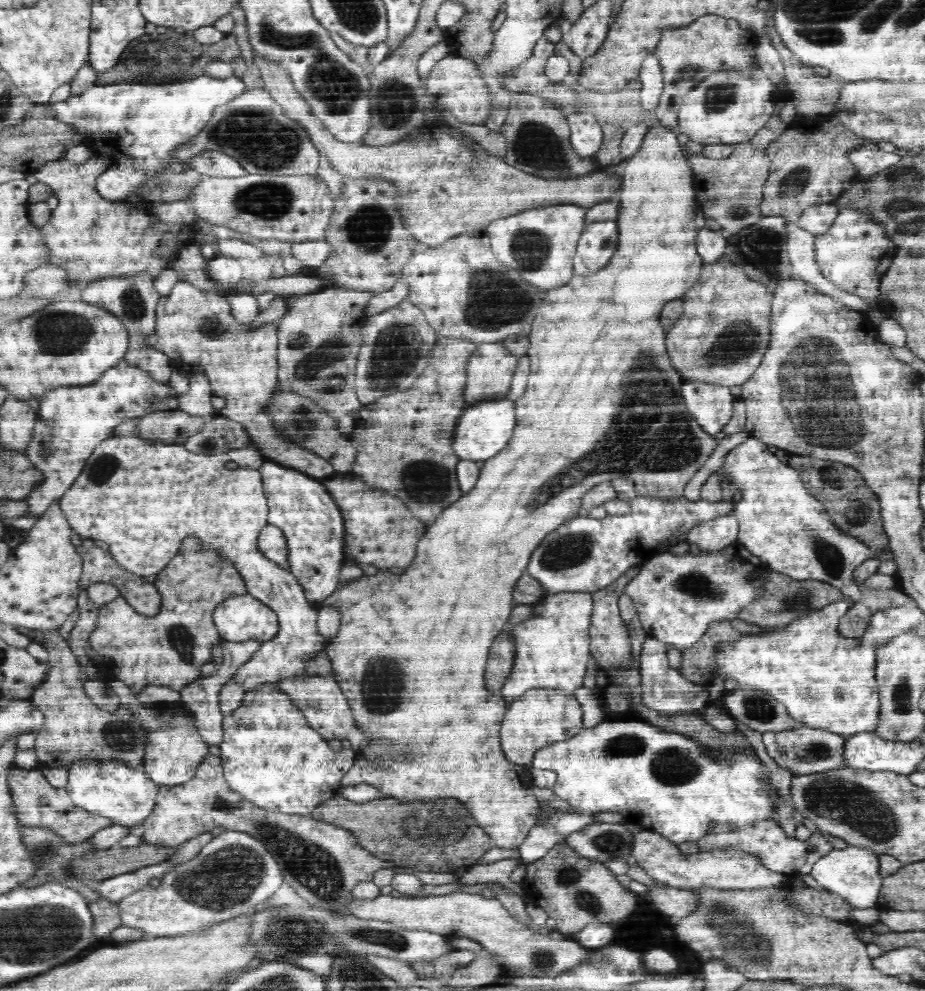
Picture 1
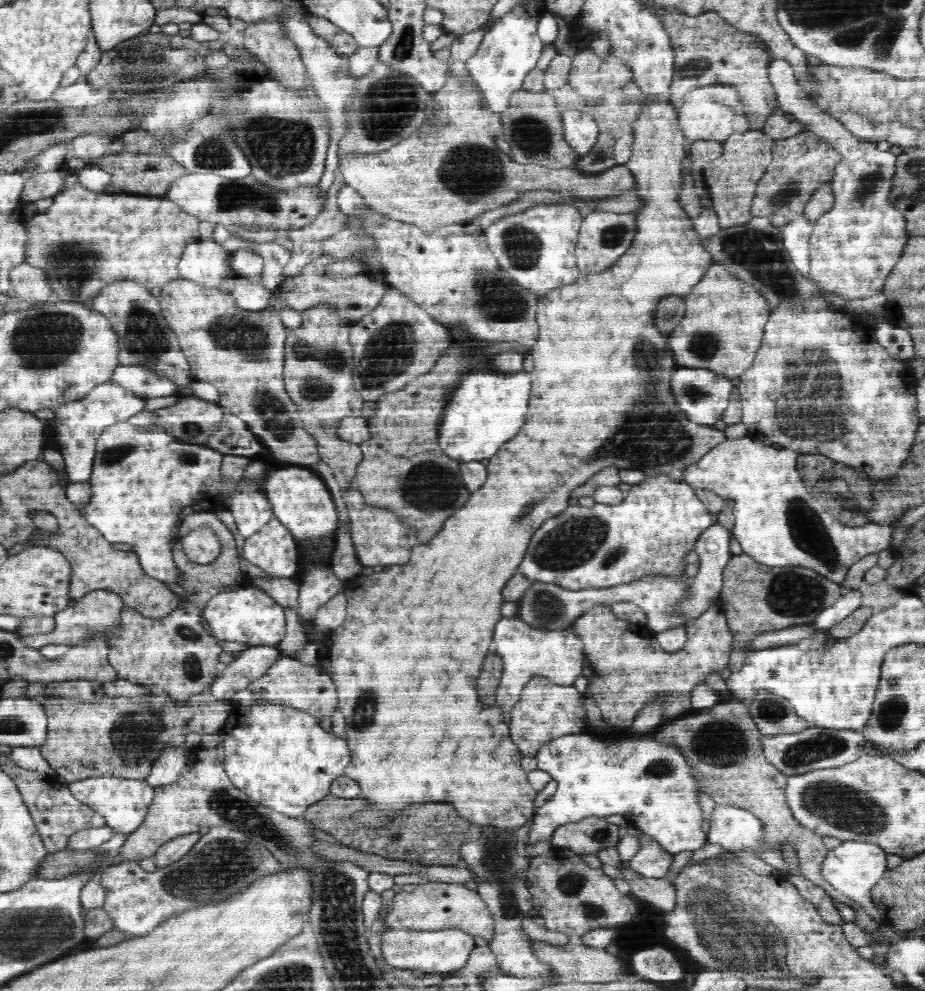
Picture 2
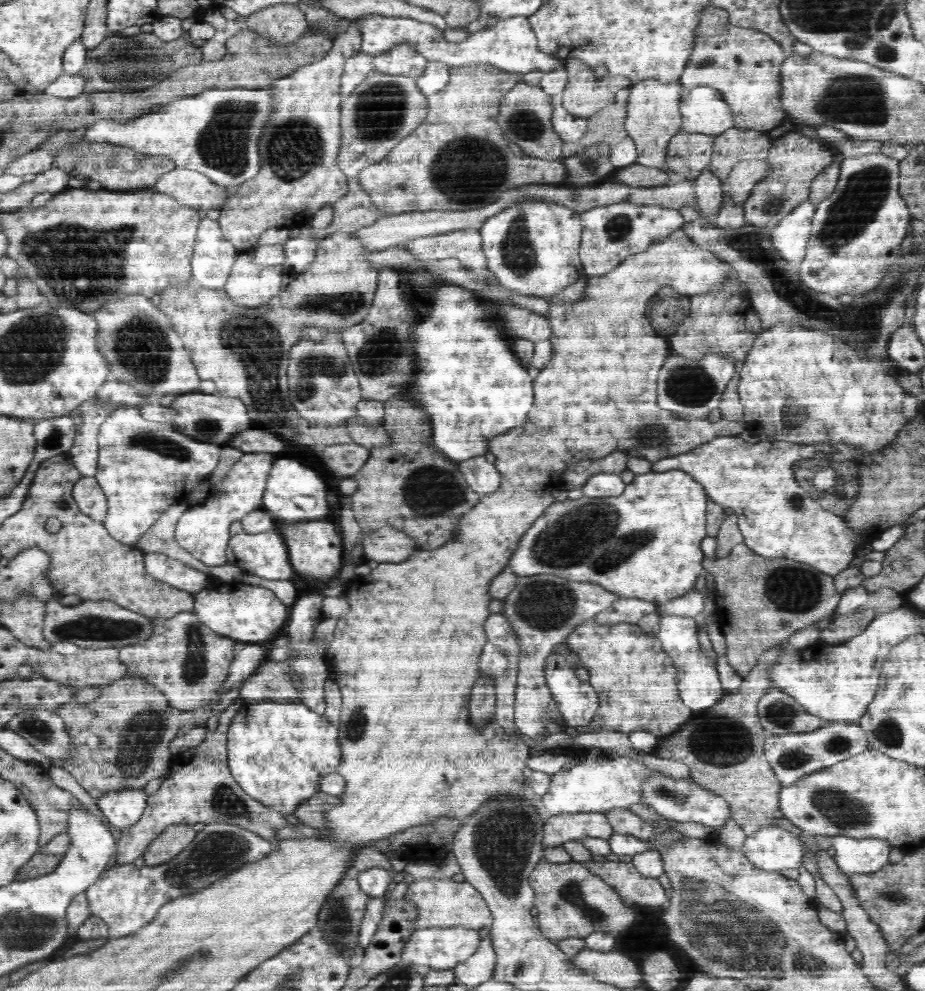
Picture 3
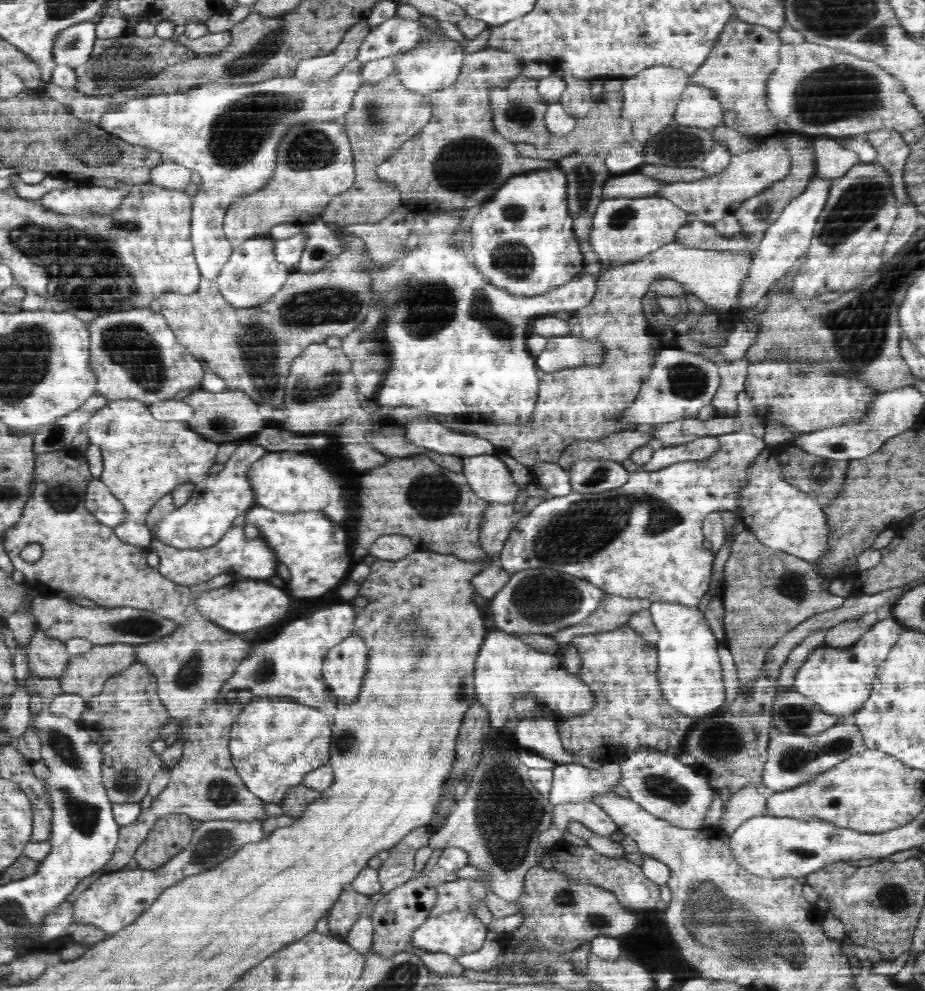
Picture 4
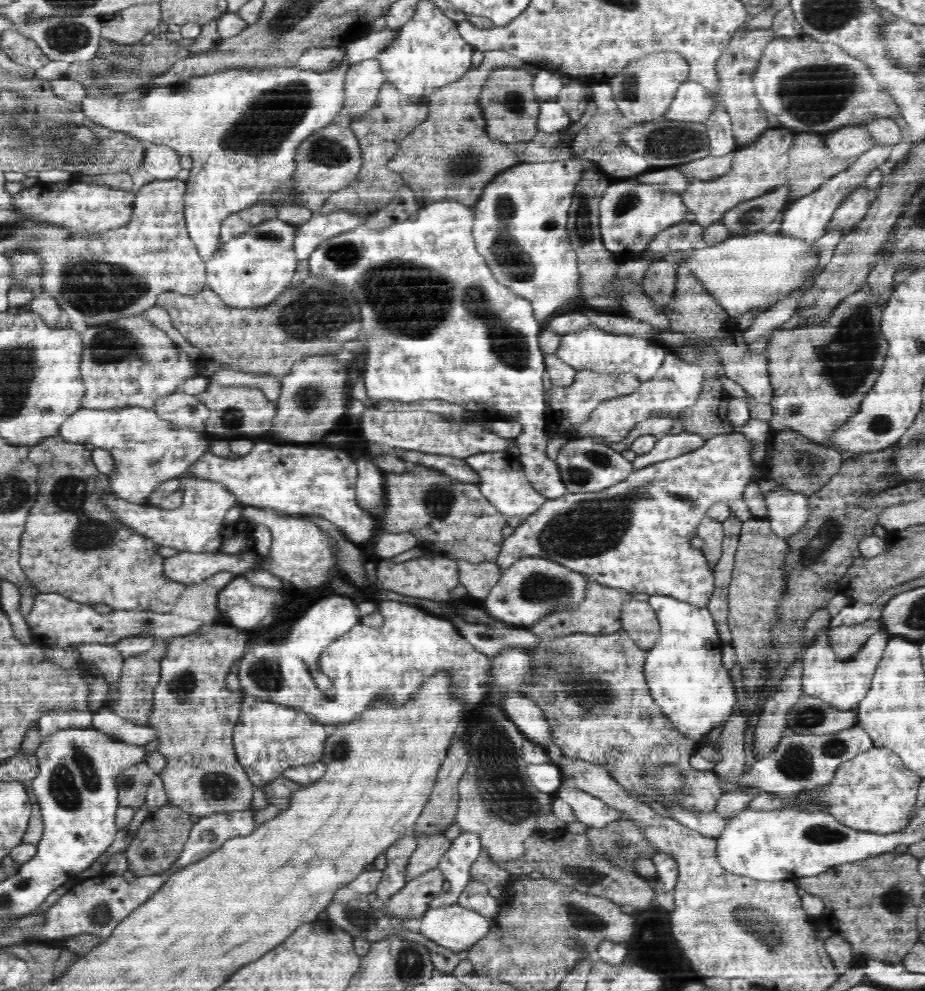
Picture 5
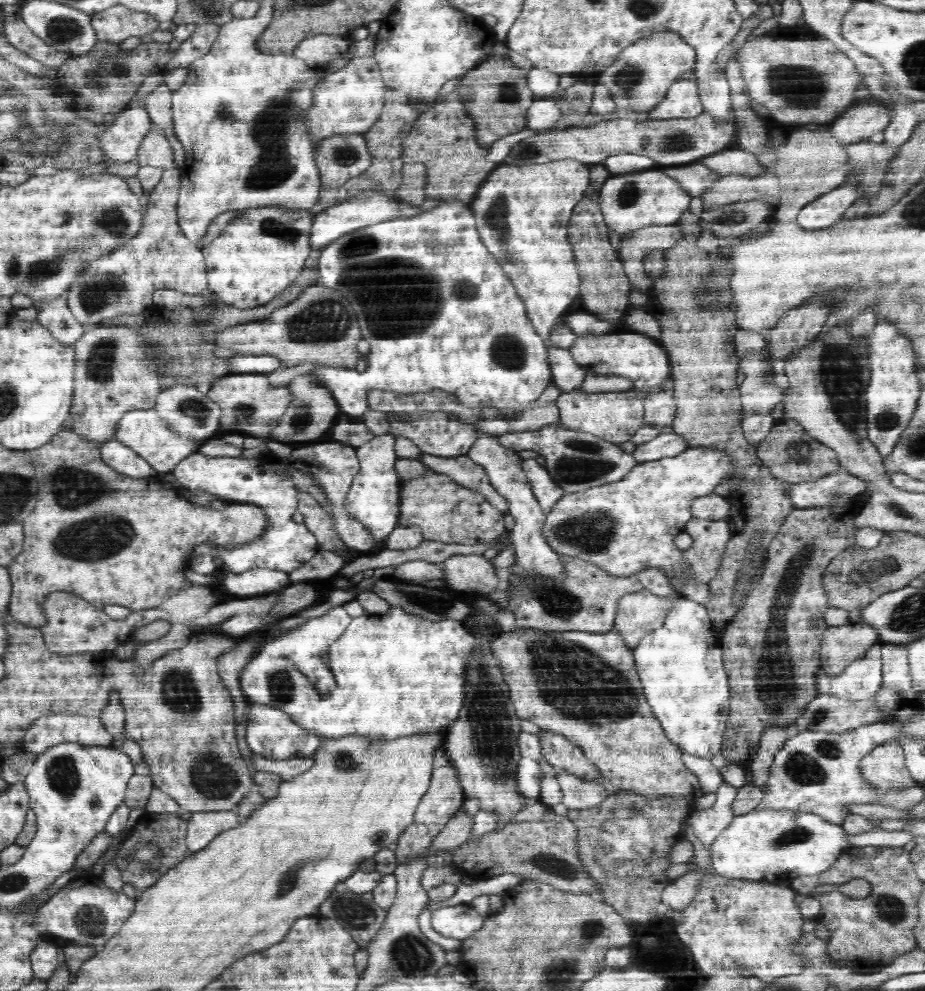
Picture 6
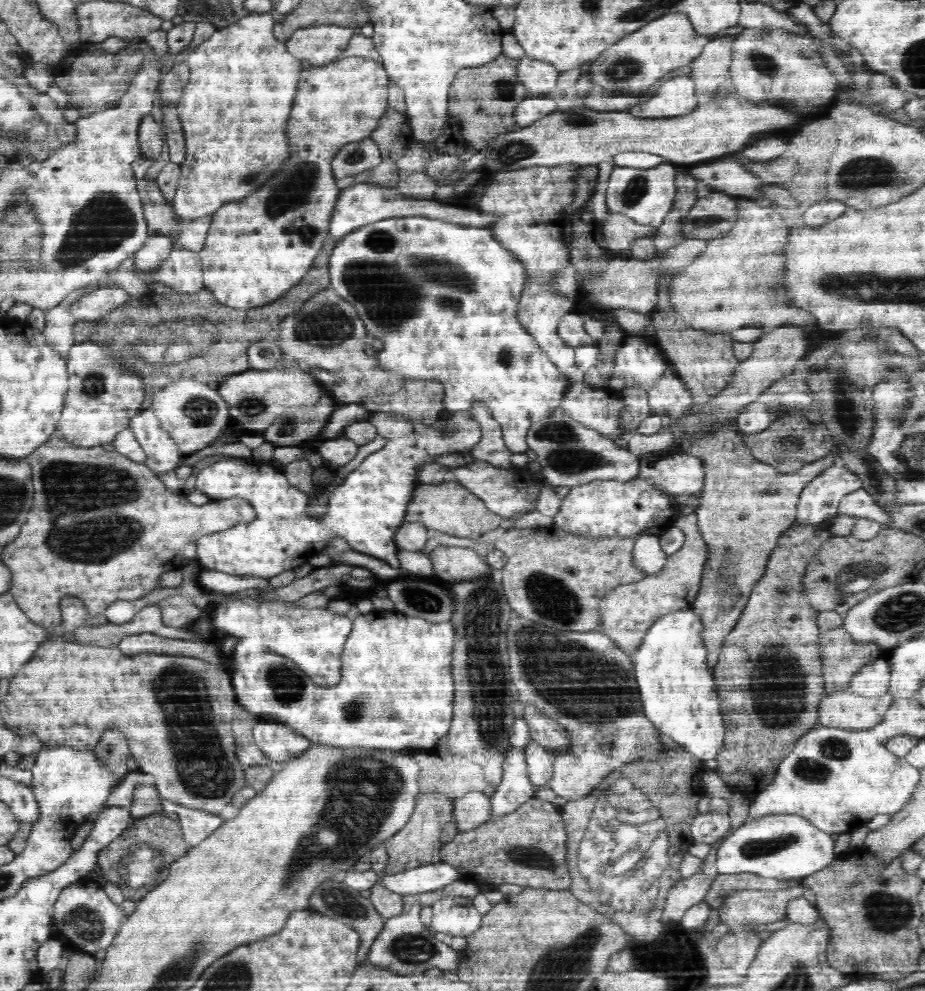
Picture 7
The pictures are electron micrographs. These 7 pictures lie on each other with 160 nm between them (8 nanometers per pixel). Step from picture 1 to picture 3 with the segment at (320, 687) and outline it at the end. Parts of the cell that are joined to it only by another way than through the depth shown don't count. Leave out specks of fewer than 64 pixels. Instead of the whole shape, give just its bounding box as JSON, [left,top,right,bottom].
[239,662,301,704]

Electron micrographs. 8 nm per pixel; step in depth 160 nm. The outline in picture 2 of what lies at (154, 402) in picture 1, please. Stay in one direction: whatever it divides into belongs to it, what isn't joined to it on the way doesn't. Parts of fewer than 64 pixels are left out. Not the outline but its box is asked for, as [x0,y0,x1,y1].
[44,379,146,482]

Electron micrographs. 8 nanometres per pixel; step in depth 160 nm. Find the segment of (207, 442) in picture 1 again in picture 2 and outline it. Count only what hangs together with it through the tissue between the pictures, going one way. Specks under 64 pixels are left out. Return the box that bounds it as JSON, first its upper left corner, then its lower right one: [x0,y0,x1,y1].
[208,414,264,458]

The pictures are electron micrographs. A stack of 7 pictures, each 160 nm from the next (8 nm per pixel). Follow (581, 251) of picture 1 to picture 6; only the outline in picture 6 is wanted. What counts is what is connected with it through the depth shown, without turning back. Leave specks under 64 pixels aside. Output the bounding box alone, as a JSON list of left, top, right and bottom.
[599,170,692,232]

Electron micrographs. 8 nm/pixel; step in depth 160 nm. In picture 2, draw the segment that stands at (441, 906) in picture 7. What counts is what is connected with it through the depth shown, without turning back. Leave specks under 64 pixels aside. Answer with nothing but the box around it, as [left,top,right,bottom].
[379,928,476,975]

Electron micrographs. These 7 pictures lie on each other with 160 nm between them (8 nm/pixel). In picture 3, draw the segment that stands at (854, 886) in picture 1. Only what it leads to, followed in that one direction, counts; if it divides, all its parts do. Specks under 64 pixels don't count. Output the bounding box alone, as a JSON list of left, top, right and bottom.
[830,836,892,878]

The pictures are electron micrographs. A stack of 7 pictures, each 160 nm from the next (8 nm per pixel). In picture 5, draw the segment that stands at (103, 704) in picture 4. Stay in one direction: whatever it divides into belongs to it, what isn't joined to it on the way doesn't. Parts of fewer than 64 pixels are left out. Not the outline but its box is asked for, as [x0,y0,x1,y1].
[113,637,174,810]

